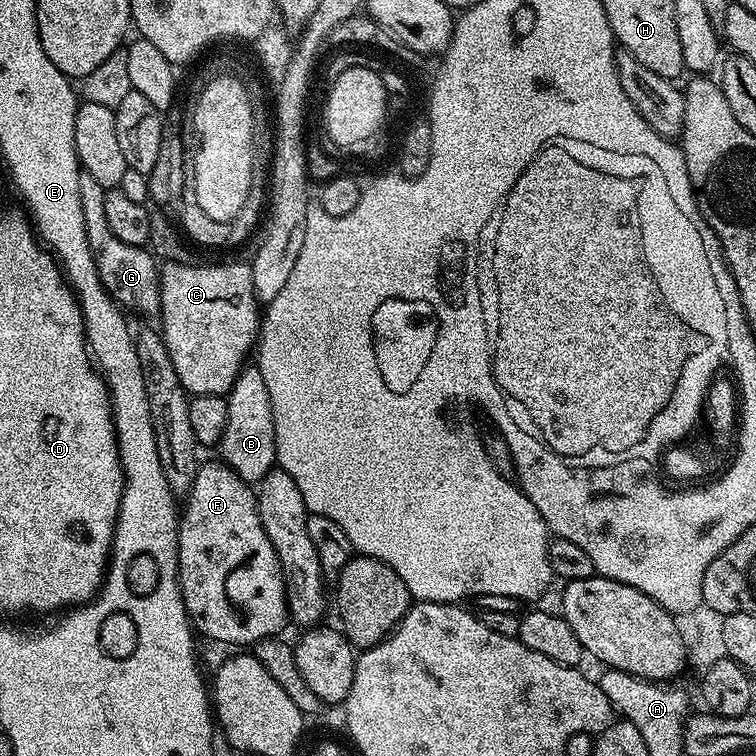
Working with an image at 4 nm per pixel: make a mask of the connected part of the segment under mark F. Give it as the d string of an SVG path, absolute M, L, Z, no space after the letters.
M213 458L209 464L201 463L194 478L193 486L186 495L188 505L183 505L180 522L180 551L178 553L178 579L180 582L180 593L184 599L184 608L188 612L189 621L194 625L195 631L201 637L209 636L220 644L245 644L251 646L259 640L267 640L275 637L284 628L284 623L289 623L288 599L286 598L286 586L282 566L278 562L278 554L274 554L274 546L270 546L270 538L266 538L266 530L262 530L262 522L256 505L256 493L249 481L243 480L229 464Z

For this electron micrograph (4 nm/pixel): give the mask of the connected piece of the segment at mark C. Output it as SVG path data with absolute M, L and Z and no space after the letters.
M165 263L160 268L159 327L166 350L174 364L181 386L192 396L227 396L246 366L248 351L253 351L262 323L262 308L256 299L252 269L244 264Z

